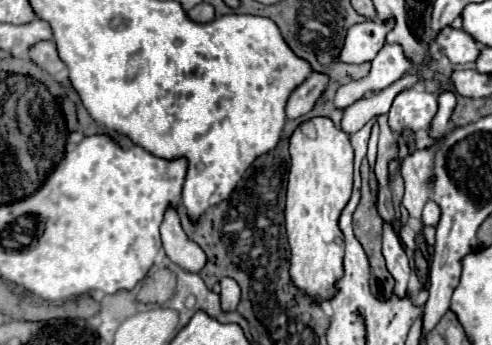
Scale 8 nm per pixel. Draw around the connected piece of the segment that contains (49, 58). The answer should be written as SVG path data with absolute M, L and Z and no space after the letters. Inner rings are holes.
M38 42L36 46L32 46L32 50L30 50L28 56L30 56L30 60L34 60L40 68L44 68L46 72L50 72L52 76L58 74L60 70L64 70L64 62L60 60L54 42Z

